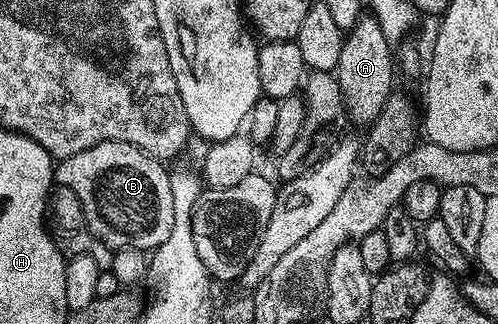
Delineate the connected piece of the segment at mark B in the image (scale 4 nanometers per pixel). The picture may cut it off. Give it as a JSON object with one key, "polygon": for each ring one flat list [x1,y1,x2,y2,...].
{"polygon":[[102,142,85,152,77,152,77,156,62,159,55,168,55,182,70,188,81,200,81,208,85,212,87,227,105,245,112,250,137,248,144,252,153,252,169,236,173,228,173,188,171,176,160,159,151,158,141,148,124,142]]}

